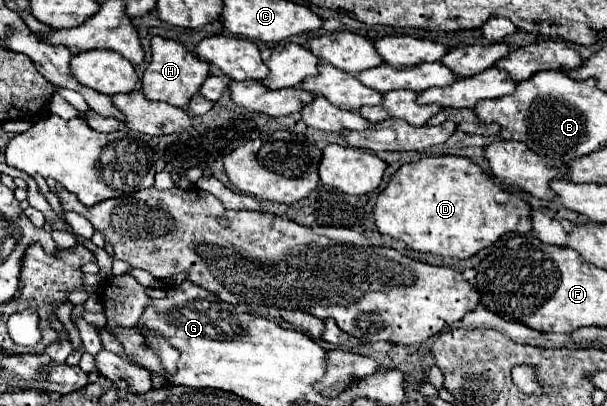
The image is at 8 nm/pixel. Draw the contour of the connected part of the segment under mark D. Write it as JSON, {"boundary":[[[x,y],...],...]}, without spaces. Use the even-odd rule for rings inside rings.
{"boundary":[[[432,156],[404,164],[378,196],[374,220],[380,234],[402,238],[412,250],[450,258],[470,258],[504,234],[528,234],[532,208],[518,194],[496,184],[478,164],[460,156]]]}

